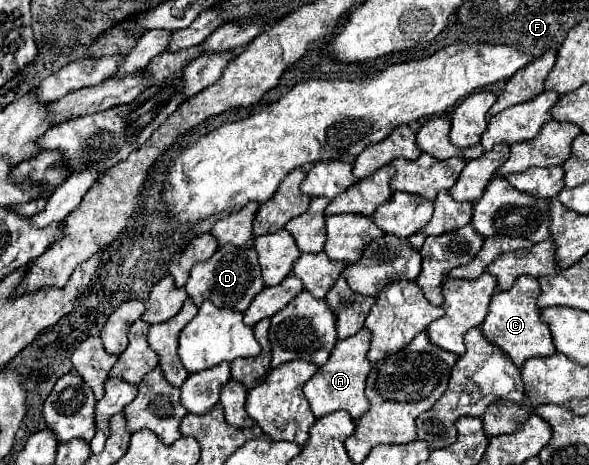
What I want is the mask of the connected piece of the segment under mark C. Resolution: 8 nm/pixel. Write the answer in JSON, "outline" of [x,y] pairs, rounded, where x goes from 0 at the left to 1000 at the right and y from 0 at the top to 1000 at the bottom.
{"outline":[[[881,596],[868,622],[847,626],[834,639],[827,686],[817,699],[823,729],[830,729],[840,746],[847,742],[847,751],[854,751],[854,759],[861,759],[878,789],[885,789],[898,768],[932,768],[942,759],[935,712],[915,682],[915,630],[919,626],[908,596]]]}

